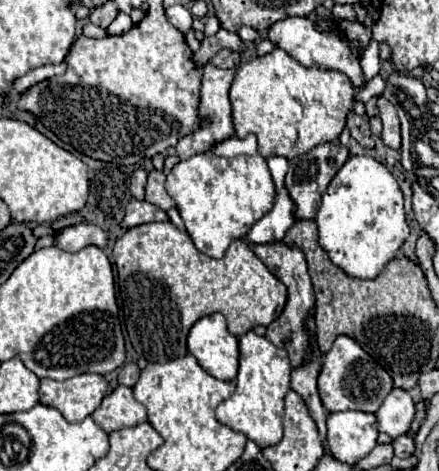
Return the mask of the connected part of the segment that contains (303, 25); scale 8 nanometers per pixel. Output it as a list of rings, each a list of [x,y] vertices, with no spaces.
[[[288,17],[288,19],[282,19],[282,21],[274,23],[268,29],[268,35],[266,37],[276,47],[284,49],[292,59],[296,59],[304,67],[318,65],[322,69],[336,69],[336,71],[348,75],[354,87],[360,87],[364,83],[362,69],[360,69],[360,61],[348,49],[348,41],[344,37],[340,37],[340,35],[334,35],[334,33],[320,33],[320,31],[316,31],[314,29],[314,21],[310,17],[304,17],[304,19],[302,17]]]

